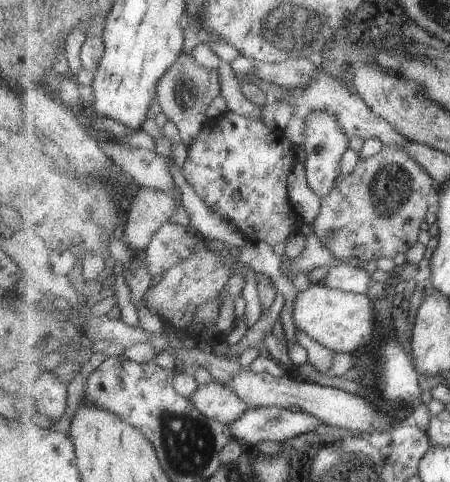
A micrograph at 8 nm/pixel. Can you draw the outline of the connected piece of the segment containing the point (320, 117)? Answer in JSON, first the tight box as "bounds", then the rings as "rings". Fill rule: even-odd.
{"bounds":[302,108,350,198],"rings":[[[323,108],[319,112],[313,112],[307,116],[305,120],[305,142],[302,144],[302,149],[306,154],[305,162],[307,171],[307,180],[311,190],[317,192],[321,198],[327,196],[335,186],[337,180],[339,180],[339,162],[341,156],[345,154],[345,150],[349,149],[350,137],[343,132],[341,124],[339,124],[339,118],[325,112]]]}

